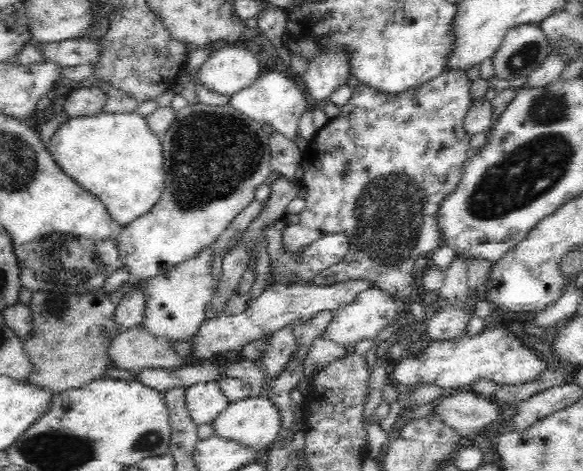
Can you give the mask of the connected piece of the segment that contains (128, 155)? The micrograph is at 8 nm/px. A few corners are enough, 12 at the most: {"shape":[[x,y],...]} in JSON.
{"shape":[[136,111],[69,118],[48,150],[118,226],[160,200],[160,137]]}

